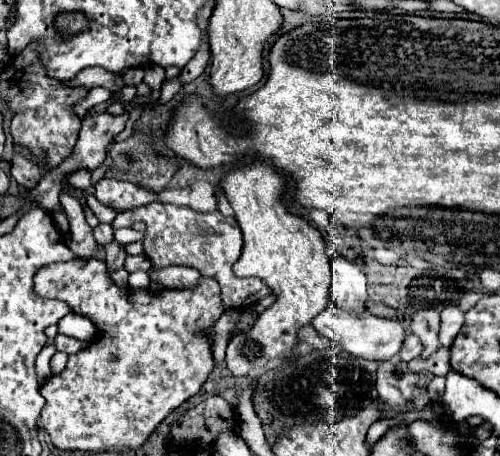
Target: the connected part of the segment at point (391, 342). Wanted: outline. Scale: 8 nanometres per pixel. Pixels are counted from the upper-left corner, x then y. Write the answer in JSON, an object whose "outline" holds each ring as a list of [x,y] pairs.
{"outline":[[[330,302],[328,308],[312,320],[312,326],[316,328],[318,334],[324,334],[334,344],[340,344],[346,352],[350,352],[350,354],[354,354],[358,358],[376,362],[376,364],[384,362],[384,360],[390,360],[394,354],[398,354],[398,350],[400,350],[400,346],[404,342],[404,328],[400,326],[400,322],[376,318],[370,312],[366,312],[364,316],[358,318],[358,316],[354,316],[350,312],[340,310],[334,302]]]}

